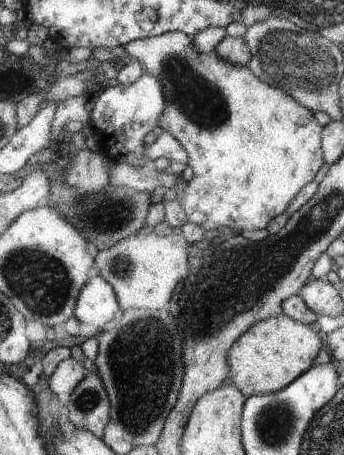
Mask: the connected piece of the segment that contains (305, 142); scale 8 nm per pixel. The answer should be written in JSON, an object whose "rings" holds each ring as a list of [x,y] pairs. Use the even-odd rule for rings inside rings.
{"rings":[[[180,31],[167,32],[157,37],[148,37],[147,39],[138,39],[128,43],[124,49],[132,59],[138,59],[145,68],[146,73],[150,73],[158,78],[162,83],[164,94],[166,97],[166,108],[160,115],[158,124],[163,131],[172,134],[178,139],[178,142],[184,146],[189,154],[187,165],[193,172],[193,177],[188,182],[186,189],[182,194],[176,194],[176,200],[182,203],[182,206],[188,213],[190,222],[194,222],[205,228],[207,236],[219,236],[217,228],[234,228],[234,230],[262,230],[266,228],[276,216],[280,216],[282,212],[293,211],[296,206],[296,198],[300,195],[303,188],[313,182],[318,174],[318,170],[324,166],[323,155],[323,127],[316,120],[314,111],[307,106],[300,104],[296,97],[288,94],[283,88],[276,85],[268,84],[261,79],[251,68],[246,65],[239,65],[225,59],[219,55],[216,49],[210,52],[202,52],[195,45],[195,38]]]}

